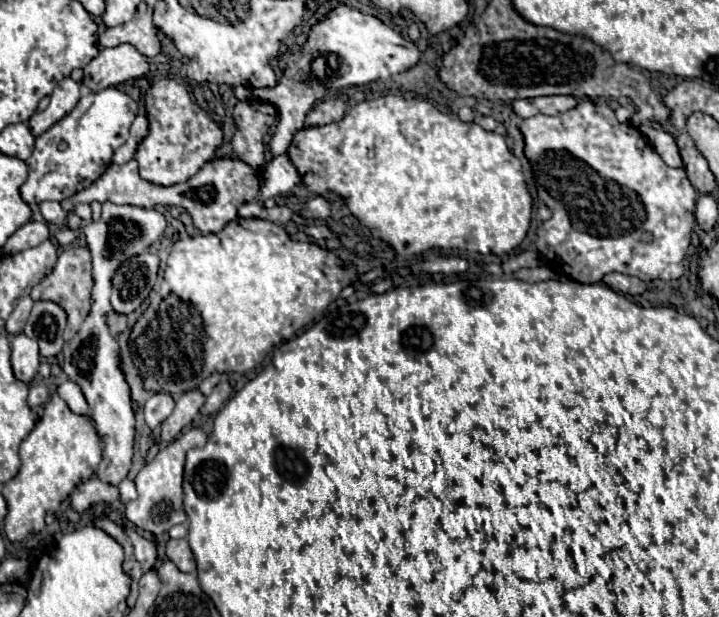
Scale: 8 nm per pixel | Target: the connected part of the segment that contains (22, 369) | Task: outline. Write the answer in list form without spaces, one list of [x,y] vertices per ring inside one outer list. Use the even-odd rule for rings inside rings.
[[[19,333],[11,339],[11,365],[19,381],[29,383],[39,367],[39,347],[33,339]]]

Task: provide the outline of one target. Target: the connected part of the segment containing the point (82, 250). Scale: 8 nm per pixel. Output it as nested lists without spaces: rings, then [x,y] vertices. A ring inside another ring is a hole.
[[[69,247],[59,253],[59,259],[53,267],[53,271],[33,287],[31,299],[33,301],[53,301],[61,305],[67,313],[67,325],[71,331],[77,331],[83,323],[83,319],[91,313],[91,287],[93,287],[93,277],[91,277],[91,253],[87,247]]]

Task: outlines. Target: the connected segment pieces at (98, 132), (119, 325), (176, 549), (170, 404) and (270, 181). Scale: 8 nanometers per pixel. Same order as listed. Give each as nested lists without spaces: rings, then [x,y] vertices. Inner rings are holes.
[[[115,87],[83,95],[71,113],[35,139],[33,155],[25,161],[29,177],[19,187],[21,199],[27,205],[37,205],[41,201],[63,201],[73,193],[87,189],[109,167],[113,151],[127,141],[137,111],[137,101]],[[85,103],[91,103],[87,111]]]
[[[111,311],[111,315],[107,315],[107,323],[109,323],[109,327],[111,327],[111,333],[117,335],[117,333],[125,331],[125,327],[127,327],[127,317]]]
[[[169,539],[167,541],[167,557],[183,573],[195,573],[195,569],[197,569],[193,553],[189,549],[189,543],[185,539]]]
[[[155,393],[145,403],[145,423],[151,429],[155,429],[161,421],[165,421],[171,415],[173,409],[175,409],[175,401],[173,401],[171,395],[167,395],[167,393]]]
[[[279,155],[279,157],[269,159],[263,165],[261,173],[263,173],[263,185],[261,185],[263,199],[275,197],[279,193],[287,193],[295,185],[301,183],[301,177],[299,177],[297,169],[291,165],[287,155]]]

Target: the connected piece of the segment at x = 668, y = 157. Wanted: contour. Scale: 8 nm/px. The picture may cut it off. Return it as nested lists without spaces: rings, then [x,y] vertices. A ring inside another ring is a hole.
[[[639,127],[641,133],[651,141],[653,149],[661,155],[661,159],[669,165],[669,167],[683,167],[679,151],[677,151],[677,143],[673,139],[673,135],[665,133],[663,129],[653,129],[653,127]]]

